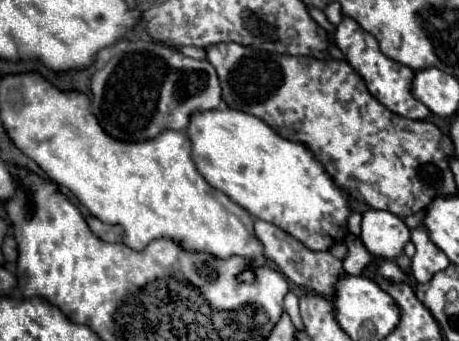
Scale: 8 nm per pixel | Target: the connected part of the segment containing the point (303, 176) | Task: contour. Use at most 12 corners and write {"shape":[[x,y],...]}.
{"shape":[[229,107],[193,113],[205,181],[311,251],[347,195],[301,143]]}

